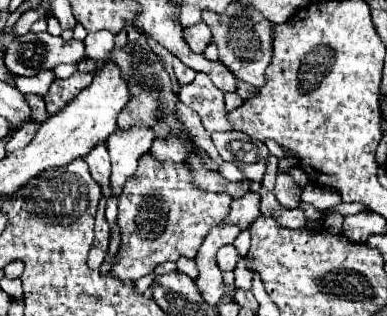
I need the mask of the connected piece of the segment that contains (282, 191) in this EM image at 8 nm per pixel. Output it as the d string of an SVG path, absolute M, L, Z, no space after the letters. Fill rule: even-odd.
M279 171L277 173L277 181L275 181L275 189L273 189L277 201L283 205L283 207L297 207L299 205L299 197L301 197L301 187L293 181L291 173L285 173L285 171Z

